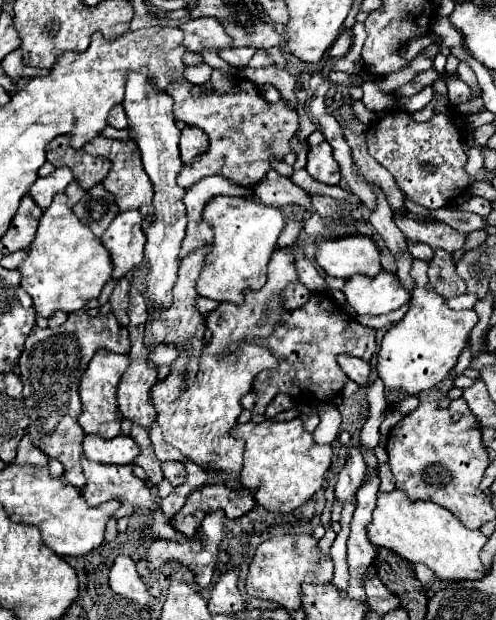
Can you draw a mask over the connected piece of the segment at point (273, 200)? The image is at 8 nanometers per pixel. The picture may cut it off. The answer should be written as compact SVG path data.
M270 169L262 177L262 181L254 185L254 195L262 203L268 203L268 205L274 205L274 207L296 203L296 205L304 207L306 211L312 211L312 203L310 203L306 191L296 187L288 177L278 175L274 169Z

